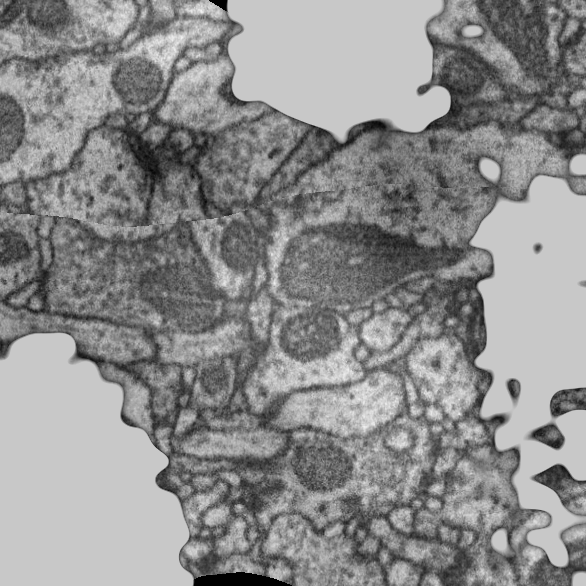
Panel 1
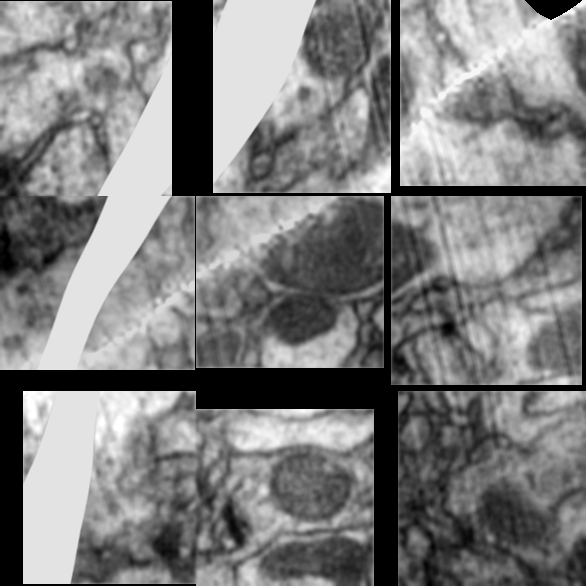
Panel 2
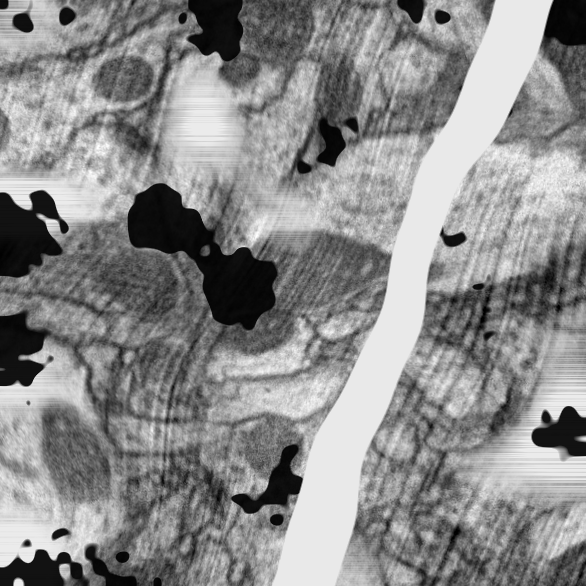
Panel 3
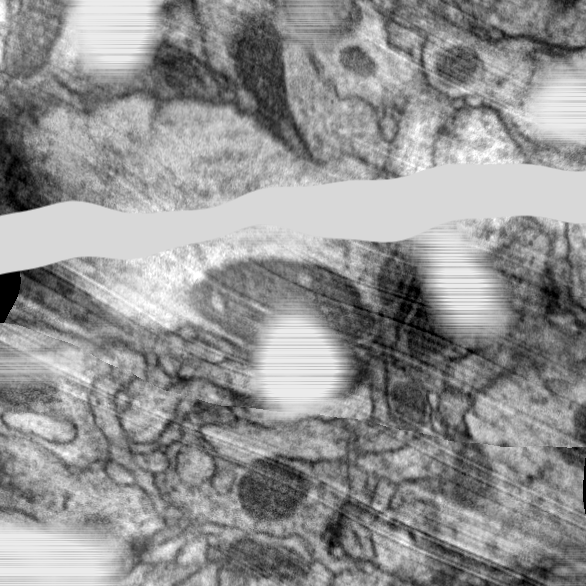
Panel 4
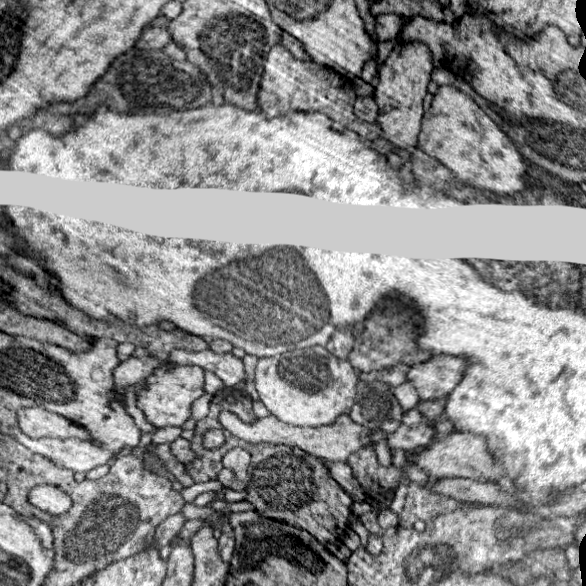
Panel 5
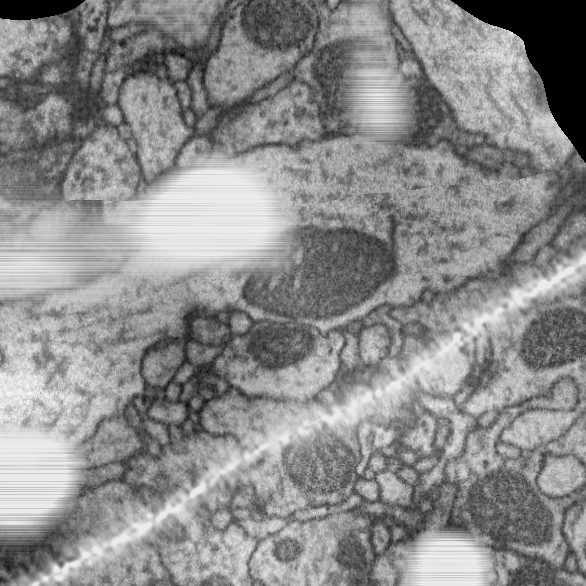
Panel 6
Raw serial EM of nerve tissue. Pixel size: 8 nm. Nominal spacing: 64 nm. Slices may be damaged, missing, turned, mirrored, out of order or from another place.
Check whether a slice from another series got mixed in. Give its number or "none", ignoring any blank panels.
none

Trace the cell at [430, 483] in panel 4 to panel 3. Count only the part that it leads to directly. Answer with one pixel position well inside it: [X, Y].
[137, 468]

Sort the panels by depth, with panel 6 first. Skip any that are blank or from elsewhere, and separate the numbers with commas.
6, 5, 2, 4, 3, 1

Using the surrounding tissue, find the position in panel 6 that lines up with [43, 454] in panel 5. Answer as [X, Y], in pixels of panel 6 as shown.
[562, 424]

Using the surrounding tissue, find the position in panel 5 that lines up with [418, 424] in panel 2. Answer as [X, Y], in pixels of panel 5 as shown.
[208, 438]

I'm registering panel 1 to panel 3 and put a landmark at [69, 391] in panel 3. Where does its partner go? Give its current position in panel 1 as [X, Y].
[130, 408]

